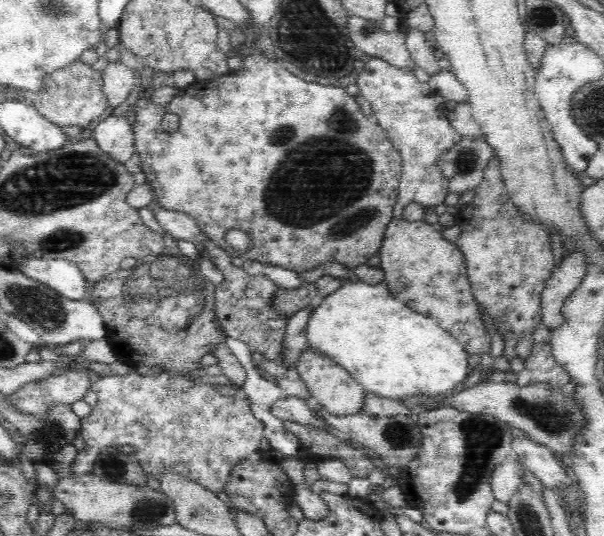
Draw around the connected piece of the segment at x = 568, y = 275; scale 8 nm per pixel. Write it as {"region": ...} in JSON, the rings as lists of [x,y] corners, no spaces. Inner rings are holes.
{"region":[[[577,253],[567,255],[559,269],[552,269],[542,293],[542,322],[547,329],[551,330],[563,323],[560,307],[563,306],[564,299],[579,285],[584,271],[584,257]]]}

